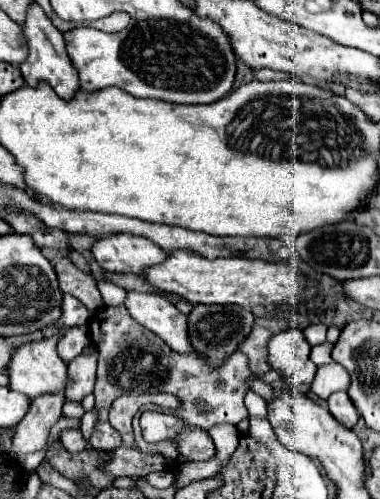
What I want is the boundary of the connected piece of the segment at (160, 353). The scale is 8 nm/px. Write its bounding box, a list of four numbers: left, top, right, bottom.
[88,305,254,449]

